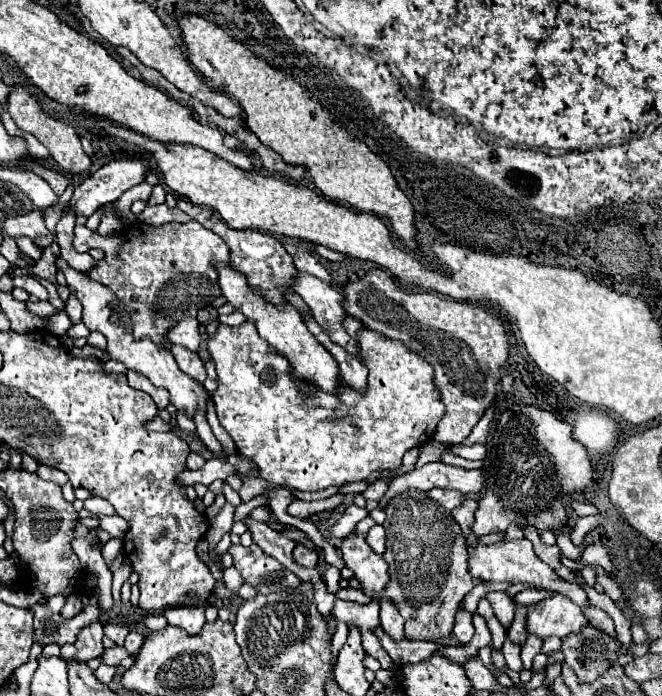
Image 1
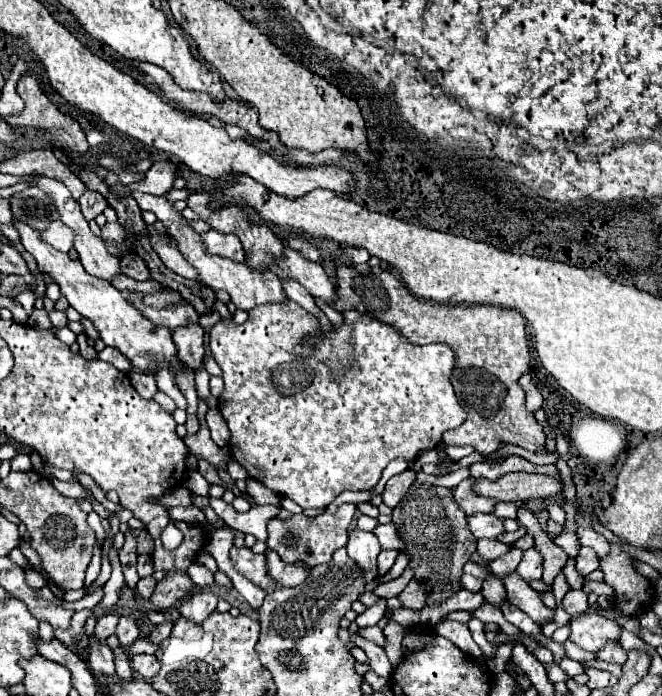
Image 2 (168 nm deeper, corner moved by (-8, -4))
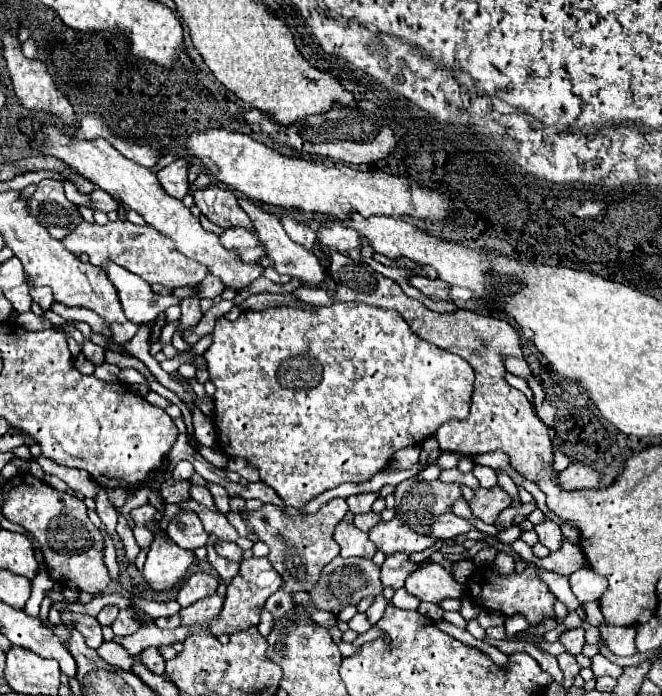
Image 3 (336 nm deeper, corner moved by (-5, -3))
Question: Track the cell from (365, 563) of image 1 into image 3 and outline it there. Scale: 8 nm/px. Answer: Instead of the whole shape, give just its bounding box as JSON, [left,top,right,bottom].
[334,522,376,558]

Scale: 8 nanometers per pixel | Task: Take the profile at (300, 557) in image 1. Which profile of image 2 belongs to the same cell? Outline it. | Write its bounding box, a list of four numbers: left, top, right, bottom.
[265,551,309,587]

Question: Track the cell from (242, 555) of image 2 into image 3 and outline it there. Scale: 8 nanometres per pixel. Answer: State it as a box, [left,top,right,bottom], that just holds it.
[216,540,244,562]

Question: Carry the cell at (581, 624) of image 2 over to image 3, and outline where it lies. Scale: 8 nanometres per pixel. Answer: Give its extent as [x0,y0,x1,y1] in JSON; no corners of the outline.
[598,624,636,656]

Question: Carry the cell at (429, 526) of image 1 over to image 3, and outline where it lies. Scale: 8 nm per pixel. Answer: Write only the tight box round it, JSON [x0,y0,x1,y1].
[396,478,462,536]

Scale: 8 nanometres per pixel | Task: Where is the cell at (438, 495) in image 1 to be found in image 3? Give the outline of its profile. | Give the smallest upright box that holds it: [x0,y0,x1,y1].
[468,486,512,524]

